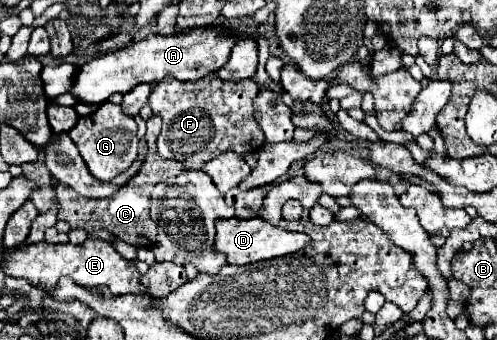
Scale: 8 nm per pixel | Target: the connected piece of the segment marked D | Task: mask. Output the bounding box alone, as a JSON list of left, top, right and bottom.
[215,217,309,265]

